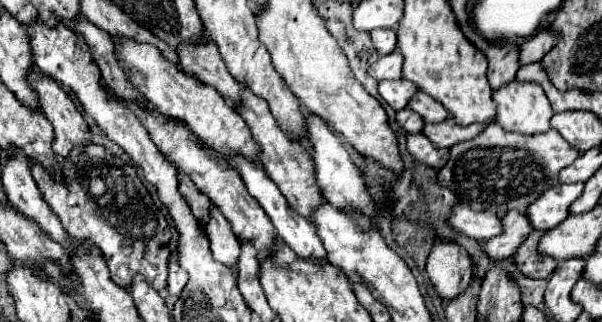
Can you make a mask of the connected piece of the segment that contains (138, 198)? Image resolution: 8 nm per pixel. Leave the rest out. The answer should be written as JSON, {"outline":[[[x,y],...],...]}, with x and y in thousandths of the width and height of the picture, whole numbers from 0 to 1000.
{"outline":[[[123,450],[116,481],[106,494],[103,512],[103,562],[96,562],[80,525],[73,525],[63,500],[50,500],[50,531],[53,550],[73,612],[73,624],[86,643],[86,655],[100,674],[103,705],[110,711],[110,724],[130,748],[153,748],[166,780],[169,798],[183,835],[183,860],[203,885],[213,891],[223,848],[236,848],[239,866],[246,873],[249,891],[256,891],[259,904],[276,891],[276,860],[279,860],[279,748],[286,736],[282,705],[279,705],[279,680],[276,661],[269,649],[269,637],[262,624],[256,624],[256,612],[246,599],[239,562],[229,550],[229,531],[219,506],[206,500],[196,481],[179,481],[176,457],[169,450]]]}

